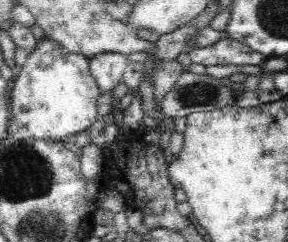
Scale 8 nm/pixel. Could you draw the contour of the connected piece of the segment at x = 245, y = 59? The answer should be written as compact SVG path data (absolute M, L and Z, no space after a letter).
M221 38L208 47L196 47L188 51L193 63L206 67L211 65L262 65L265 56L253 51L251 47L235 41L234 39Z

